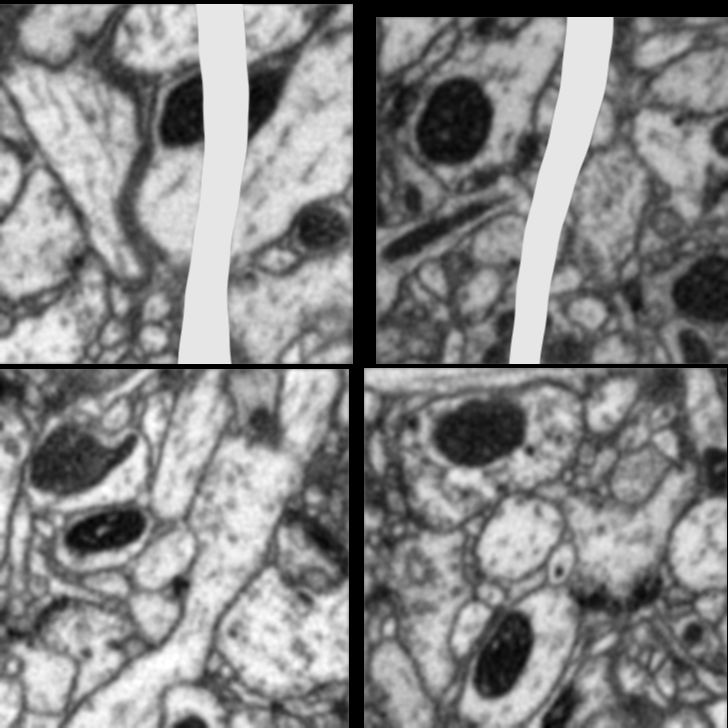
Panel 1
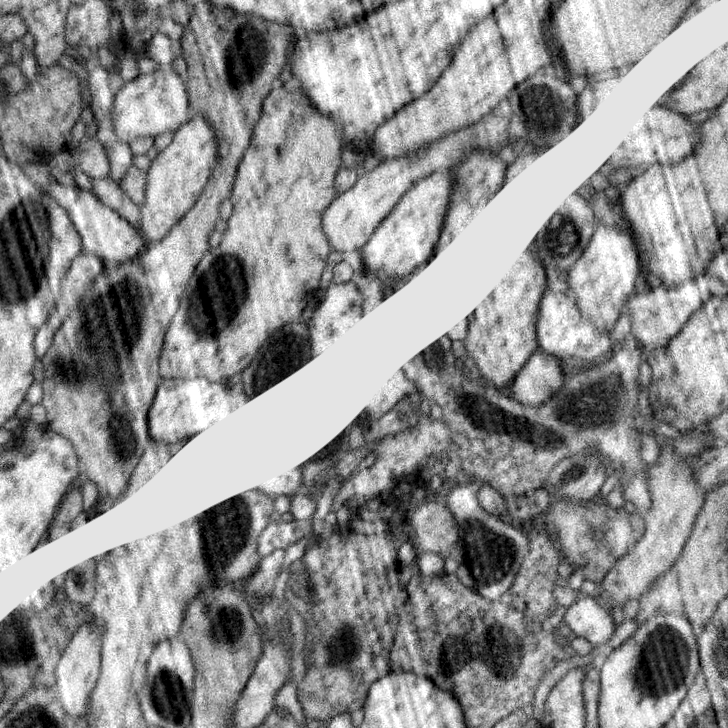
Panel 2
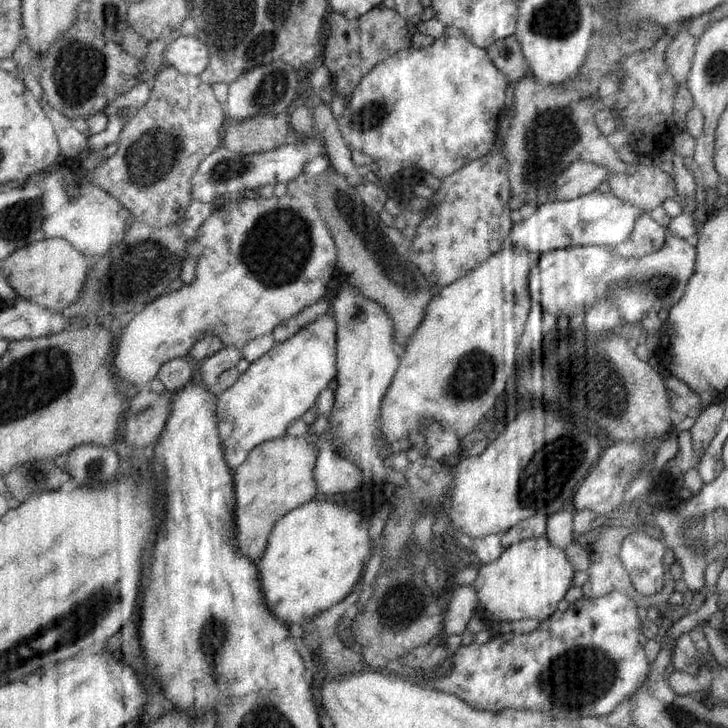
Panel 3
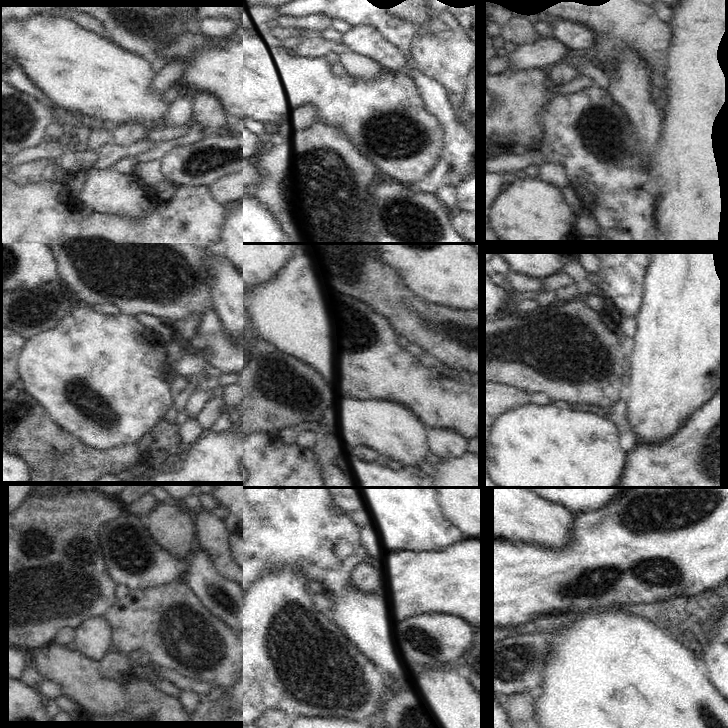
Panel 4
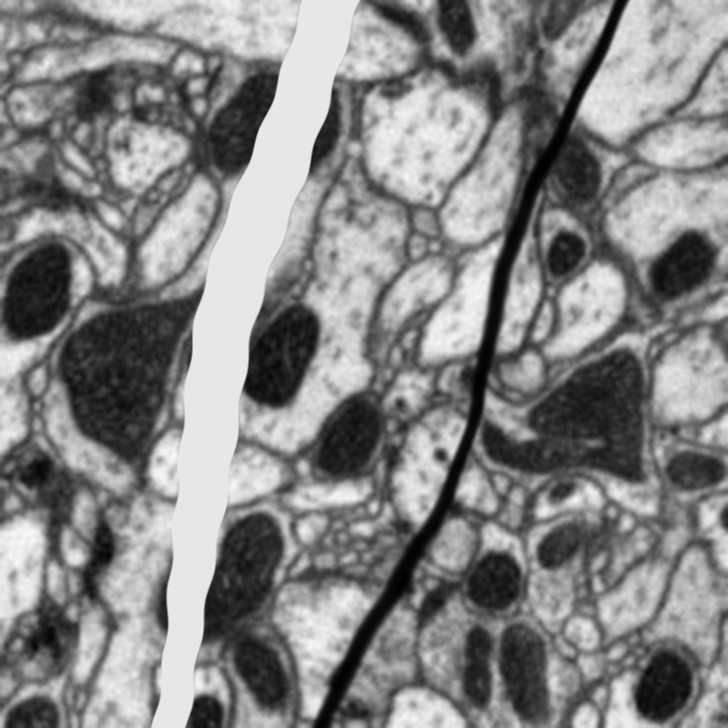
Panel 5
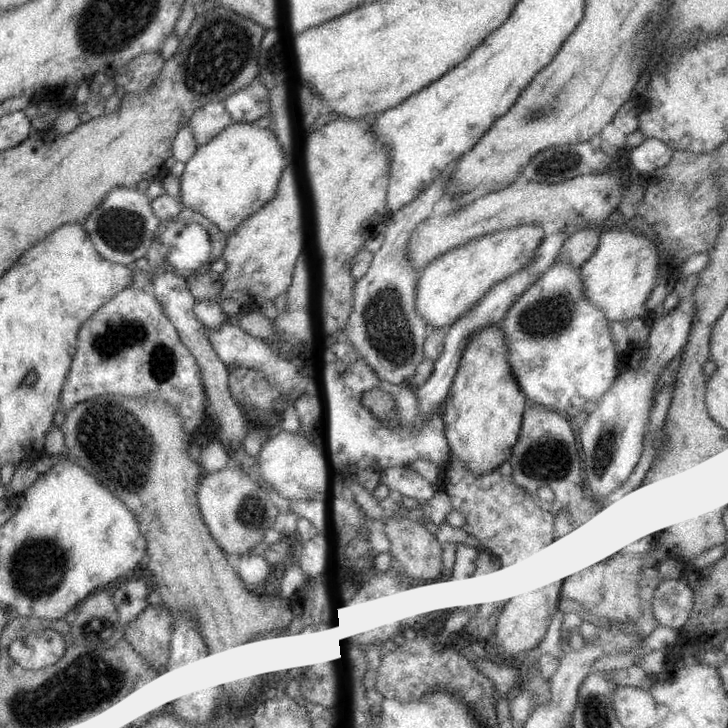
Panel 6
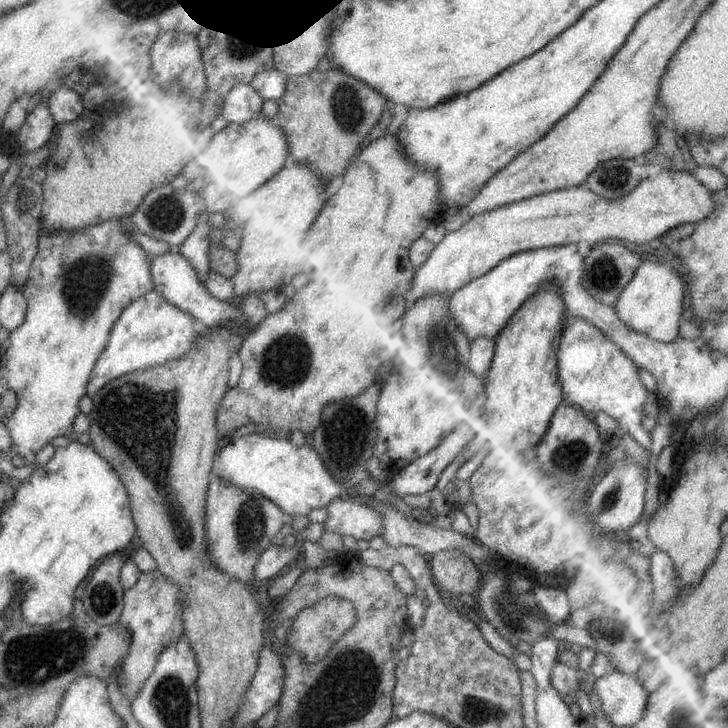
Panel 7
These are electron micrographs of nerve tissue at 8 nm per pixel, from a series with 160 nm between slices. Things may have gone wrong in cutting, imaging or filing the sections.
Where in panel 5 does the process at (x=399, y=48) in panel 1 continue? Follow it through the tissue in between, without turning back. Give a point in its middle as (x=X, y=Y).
(x=481, y=305)

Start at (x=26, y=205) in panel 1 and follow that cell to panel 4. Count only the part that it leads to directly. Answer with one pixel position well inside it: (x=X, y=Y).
(x=470, y=495)

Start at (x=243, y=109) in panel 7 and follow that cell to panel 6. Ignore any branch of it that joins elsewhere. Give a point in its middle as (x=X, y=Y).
(x=206, y=122)

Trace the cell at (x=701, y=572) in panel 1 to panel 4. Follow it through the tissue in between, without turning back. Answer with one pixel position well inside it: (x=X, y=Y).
(x=566, y=460)

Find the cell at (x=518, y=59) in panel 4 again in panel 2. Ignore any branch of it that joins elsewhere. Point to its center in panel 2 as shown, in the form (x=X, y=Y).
(x=10, y=243)

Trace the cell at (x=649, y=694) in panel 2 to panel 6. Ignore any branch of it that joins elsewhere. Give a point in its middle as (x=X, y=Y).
(x=694, y=711)

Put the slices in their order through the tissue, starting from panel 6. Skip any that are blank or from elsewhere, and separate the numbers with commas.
6, 7, 2, 5, 4, 3, 1

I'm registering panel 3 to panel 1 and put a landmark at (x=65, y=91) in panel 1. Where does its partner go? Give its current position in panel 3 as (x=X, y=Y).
(x=228, y=624)

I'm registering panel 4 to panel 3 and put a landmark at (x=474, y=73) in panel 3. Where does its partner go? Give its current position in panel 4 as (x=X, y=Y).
(x=56, y=344)

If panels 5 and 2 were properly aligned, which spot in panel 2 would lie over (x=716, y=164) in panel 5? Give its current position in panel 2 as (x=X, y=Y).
(x=710, y=156)

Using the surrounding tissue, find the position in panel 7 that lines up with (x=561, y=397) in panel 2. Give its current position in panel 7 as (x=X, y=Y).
(x=581, y=444)

